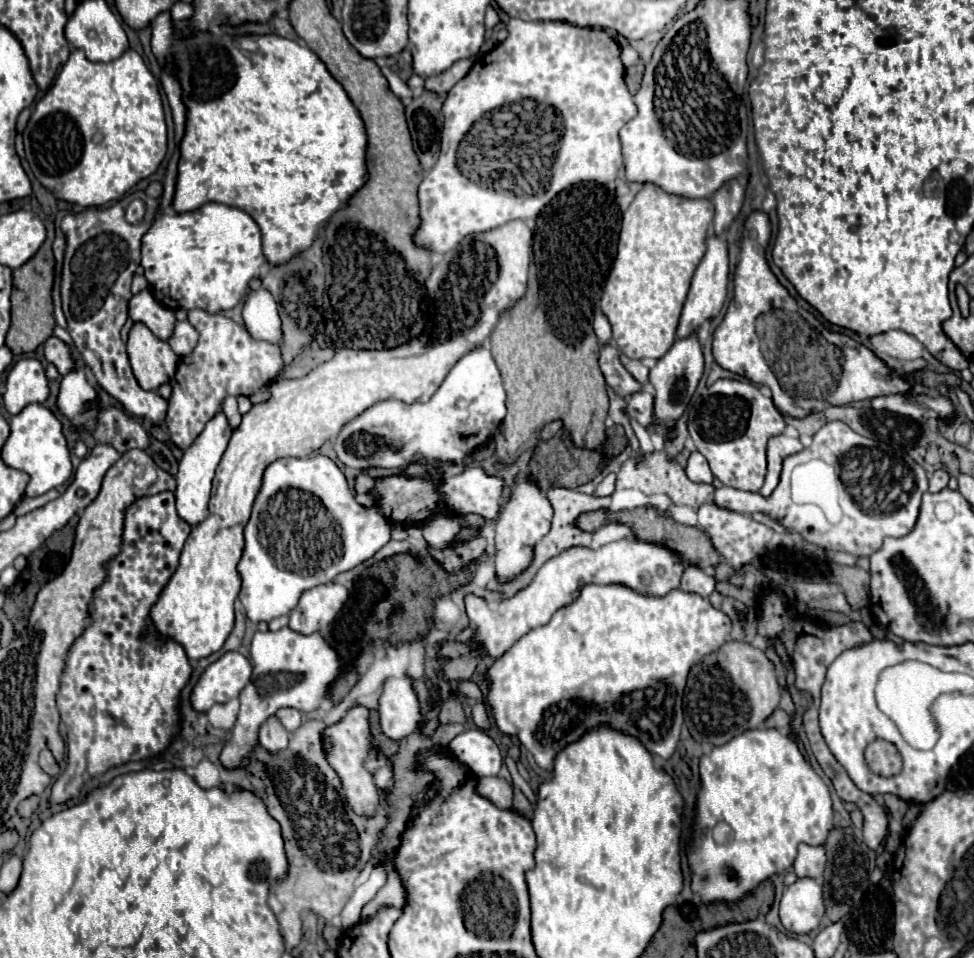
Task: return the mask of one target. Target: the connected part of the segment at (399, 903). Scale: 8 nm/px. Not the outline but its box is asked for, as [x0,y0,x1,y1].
[360,870,406,920]

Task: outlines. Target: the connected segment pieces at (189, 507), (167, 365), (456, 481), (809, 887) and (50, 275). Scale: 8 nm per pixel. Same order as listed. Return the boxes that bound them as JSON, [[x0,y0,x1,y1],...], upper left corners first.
[[176,412,232,526],[126,322,178,392],[438,466,504,520],[780,878,824,934],[6,236,56,356]]

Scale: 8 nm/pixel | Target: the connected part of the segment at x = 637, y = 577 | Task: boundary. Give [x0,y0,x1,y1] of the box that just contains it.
[466,536,684,658]

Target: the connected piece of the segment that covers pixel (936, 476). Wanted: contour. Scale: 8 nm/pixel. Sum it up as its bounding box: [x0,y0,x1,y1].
[928,470,948,492]

